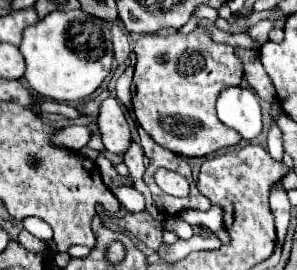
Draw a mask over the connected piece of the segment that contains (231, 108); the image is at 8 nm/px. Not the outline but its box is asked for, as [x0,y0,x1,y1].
[217,88,261,140]

